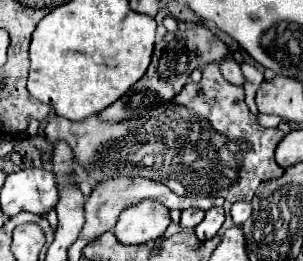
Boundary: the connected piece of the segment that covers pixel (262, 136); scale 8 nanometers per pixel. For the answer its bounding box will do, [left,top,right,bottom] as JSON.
[44,63,284,203]

